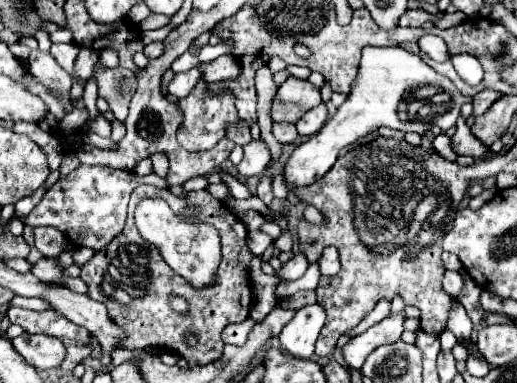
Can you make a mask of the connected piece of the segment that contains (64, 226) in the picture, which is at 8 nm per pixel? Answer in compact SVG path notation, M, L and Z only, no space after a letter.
M80 165L66 177L58 179L54 187L50 187L48 193L42 197L42 201L32 209L32 213L22 217L20 221L30 227L52 225L70 239L72 247L90 247L94 251L102 251L102 247L106 247L116 235L122 233L126 223L126 207L130 193L142 183L168 189L166 179L154 173L140 177L134 171L118 171L98 165L96 167Z

